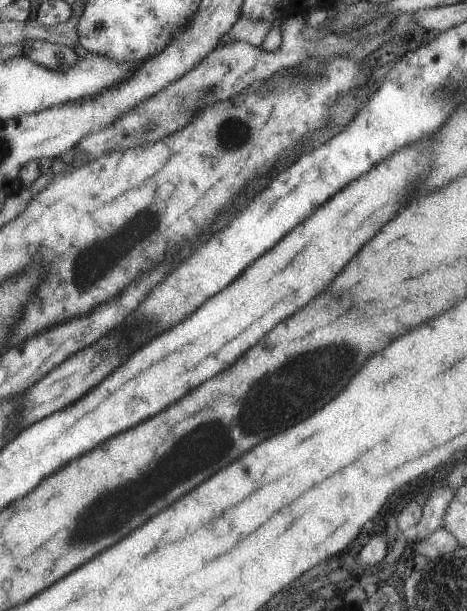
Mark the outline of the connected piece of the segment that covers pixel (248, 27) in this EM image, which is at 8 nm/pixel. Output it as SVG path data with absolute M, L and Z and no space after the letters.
M239 18L235 20L235 24L219 38L219 42L215 44L215 48L219 48L222 44L229 44L233 40L247 42L252 46L261 45L265 38L265 34L269 32L269 28L279 24L279 21L269 22L269 20L249 20L249 18Z

